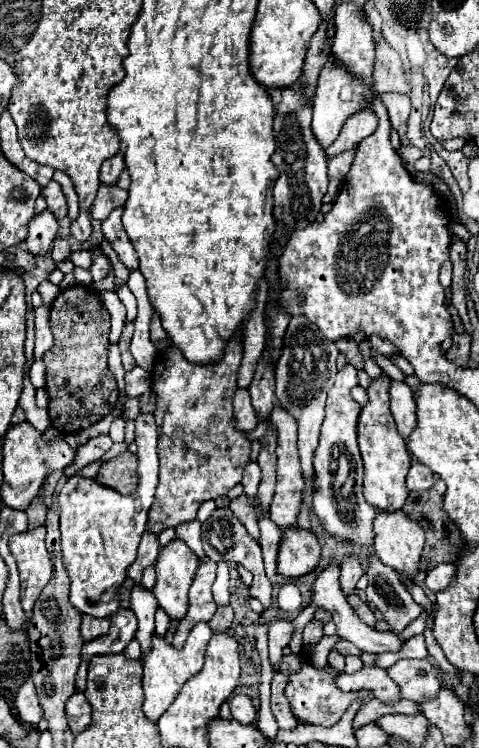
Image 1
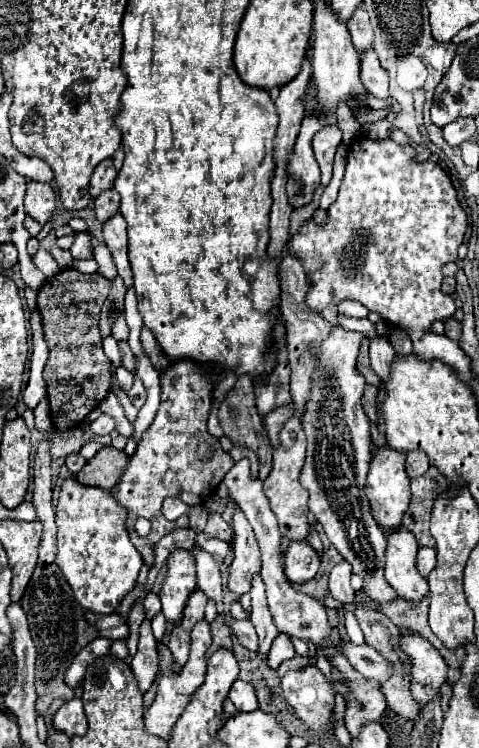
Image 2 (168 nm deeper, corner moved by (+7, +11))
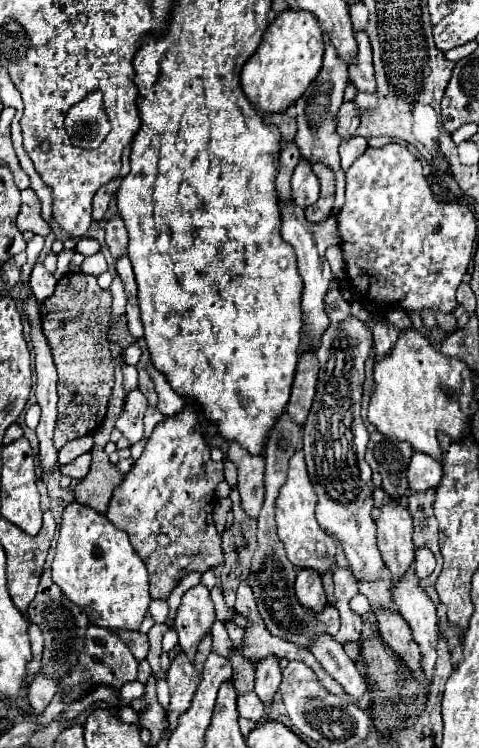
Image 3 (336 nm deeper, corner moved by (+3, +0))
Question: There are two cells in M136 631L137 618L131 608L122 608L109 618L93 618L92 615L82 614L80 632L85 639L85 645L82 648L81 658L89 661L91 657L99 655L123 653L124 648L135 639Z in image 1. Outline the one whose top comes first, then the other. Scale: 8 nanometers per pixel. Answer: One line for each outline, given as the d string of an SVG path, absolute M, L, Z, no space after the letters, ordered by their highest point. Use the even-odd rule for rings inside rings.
M121 609L112 614L110 630L106 636L97 637L83 645L81 658L89 661L91 657L123 653L125 647L135 639L137 631L137 618L132 609Z
M82 614L80 632L85 642L97 637L106 636L110 630L109 618L93 618L92 615Z

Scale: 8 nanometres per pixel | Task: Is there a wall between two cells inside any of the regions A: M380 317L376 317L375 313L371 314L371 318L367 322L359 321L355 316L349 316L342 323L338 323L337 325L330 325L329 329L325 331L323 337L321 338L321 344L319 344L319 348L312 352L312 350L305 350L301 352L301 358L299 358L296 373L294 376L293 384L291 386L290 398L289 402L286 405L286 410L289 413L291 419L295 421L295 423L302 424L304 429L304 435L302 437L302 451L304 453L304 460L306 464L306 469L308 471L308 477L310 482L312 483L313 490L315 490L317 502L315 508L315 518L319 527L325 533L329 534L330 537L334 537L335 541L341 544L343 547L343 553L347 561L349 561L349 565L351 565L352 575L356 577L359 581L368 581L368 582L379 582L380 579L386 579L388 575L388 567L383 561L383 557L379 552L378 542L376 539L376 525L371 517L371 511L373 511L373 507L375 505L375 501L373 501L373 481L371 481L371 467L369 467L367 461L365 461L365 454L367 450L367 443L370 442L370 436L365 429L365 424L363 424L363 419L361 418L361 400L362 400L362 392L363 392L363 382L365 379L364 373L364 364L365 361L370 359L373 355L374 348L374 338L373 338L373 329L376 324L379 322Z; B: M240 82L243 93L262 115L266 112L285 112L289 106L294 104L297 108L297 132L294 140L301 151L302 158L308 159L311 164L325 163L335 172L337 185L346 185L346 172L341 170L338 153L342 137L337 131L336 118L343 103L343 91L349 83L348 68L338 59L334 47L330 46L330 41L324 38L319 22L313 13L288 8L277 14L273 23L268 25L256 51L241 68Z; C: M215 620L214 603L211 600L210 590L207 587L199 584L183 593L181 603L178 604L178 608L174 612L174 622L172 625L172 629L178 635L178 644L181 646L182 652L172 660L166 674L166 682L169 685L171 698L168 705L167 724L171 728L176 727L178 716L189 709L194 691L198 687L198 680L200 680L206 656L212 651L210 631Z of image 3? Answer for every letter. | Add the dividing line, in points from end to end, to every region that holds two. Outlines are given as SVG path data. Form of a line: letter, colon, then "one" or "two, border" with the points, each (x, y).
A: two, border (314, 352), (313, 354), (317, 360), (315, 390), (304, 424)
B: two, border (324, 38), (320, 68), (316, 76), (294, 103)
C: two, border (209, 634), (205, 634), (198, 641), (192, 659), (182, 652)

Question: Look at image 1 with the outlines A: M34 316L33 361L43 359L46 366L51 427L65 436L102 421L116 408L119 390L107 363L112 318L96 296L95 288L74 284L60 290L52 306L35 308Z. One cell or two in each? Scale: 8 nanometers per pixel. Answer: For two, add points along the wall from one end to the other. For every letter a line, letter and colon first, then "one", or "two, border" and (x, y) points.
A: two, border (49, 306), (48, 325), (52, 336), (52, 345), (43, 355), (43, 358)

